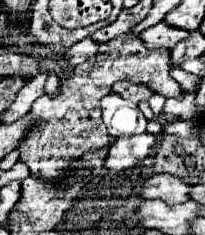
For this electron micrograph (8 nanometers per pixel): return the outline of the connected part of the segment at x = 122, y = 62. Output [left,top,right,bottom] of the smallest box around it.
[17,35,183,181]

